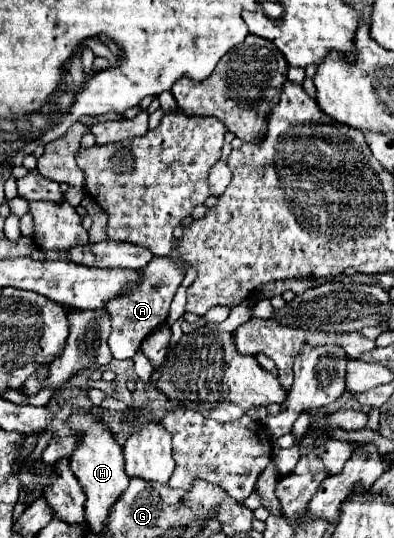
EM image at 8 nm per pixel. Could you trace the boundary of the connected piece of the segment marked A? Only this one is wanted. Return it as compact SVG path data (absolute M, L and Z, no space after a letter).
M153 257L151 263L143 269L143 281L131 289L129 295L121 295L107 303L105 309L111 317L111 335L108 338L109 349L115 359L131 359L147 333L153 333L169 317L169 305L183 281L183 267L179 261L169 257Z

